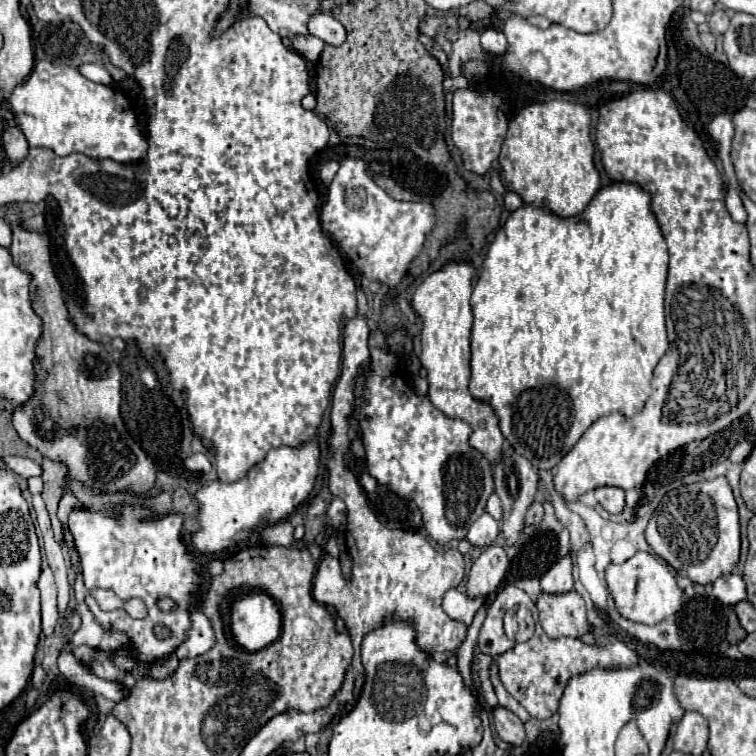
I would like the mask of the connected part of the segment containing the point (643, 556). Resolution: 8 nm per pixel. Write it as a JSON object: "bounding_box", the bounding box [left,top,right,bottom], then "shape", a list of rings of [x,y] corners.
{"bounding_box":[605,552,683,626],"shape":[[[637,552],[633,558],[629,558],[623,564],[611,564],[605,576],[615,606],[619,614],[627,620],[653,626],[663,622],[667,616],[673,616],[683,604],[683,590],[677,586],[677,580],[669,564],[647,552]]]}

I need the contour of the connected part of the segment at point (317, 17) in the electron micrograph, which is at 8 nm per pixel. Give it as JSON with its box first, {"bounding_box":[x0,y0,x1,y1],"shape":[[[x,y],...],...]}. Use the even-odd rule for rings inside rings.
{"bounding_box":[309,12,345,46],"shape":[[[317,12],[309,18],[309,32],[333,46],[339,46],[345,38],[343,24],[325,12]]]}

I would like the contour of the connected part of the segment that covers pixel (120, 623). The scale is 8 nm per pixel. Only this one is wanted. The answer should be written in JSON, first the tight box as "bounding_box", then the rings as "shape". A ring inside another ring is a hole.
{"bounding_box":[69,504,207,662],"shape":[[[119,504],[113,506],[111,510],[89,510],[89,508],[75,508],[69,514],[69,530],[75,538],[75,548],[79,552],[81,558],[81,570],[83,570],[83,580],[85,580],[85,588],[91,592],[93,588],[105,588],[115,592],[121,600],[129,600],[129,598],[141,598],[147,604],[147,622],[135,622],[131,616],[127,616],[125,610],[111,610],[105,612],[99,608],[97,600],[87,594],[85,604],[87,608],[93,612],[97,624],[103,630],[117,630],[123,632],[129,638],[129,644],[133,648],[133,652],[137,654],[137,658],[141,662],[159,662],[163,658],[169,658],[185,640],[187,640],[187,632],[191,628],[191,606],[195,602],[195,594],[197,590],[207,582],[205,574],[201,572],[201,566],[197,564],[195,556],[189,552],[189,548],[185,546],[183,538],[181,538],[181,530],[185,524],[185,518],[181,514],[167,514],[167,516],[155,516],[151,512],[149,506],[139,506],[139,504]],[[159,596],[169,596],[179,604],[179,612],[173,614],[163,614],[157,606],[155,600]],[[155,624],[165,624],[171,630],[171,640],[157,640],[153,636],[153,626]]]}

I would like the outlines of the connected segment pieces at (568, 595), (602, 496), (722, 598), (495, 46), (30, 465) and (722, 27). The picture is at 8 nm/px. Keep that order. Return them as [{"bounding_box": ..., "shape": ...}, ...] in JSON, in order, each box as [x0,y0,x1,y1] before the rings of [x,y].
[{"bounding_box":[537,590,591,638],"shape":[[[575,590],[561,594],[539,592],[537,610],[541,626],[551,638],[581,638],[585,632],[591,630],[585,602]]]},{"bounding_box":[595,486,625,514],"shape":[[[601,486],[595,488],[597,502],[611,514],[619,514],[625,508],[625,492],[615,486]]]},{"bounding_box":[713,574,745,606],"shape":[[[723,574],[713,582],[713,596],[725,606],[735,606],[745,594],[745,580],[739,574]]]},{"bounding_box":[481,28,509,52],"shape":[[[487,28],[483,34],[481,34],[481,46],[485,52],[507,52],[509,44],[507,44],[507,38],[501,30],[495,30],[495,28]]]},{"bounding_box":[3,456,41,478],"shape":[[[5,456],[3,462],[17,472],[23,478],[31,478],[31,476],[41,476],[41,466],[37,462],[33,462],[31,458],[23,458],[23,456]]]},{"bounding_box":[709,10,729,34],"shape":[[[717,10],[709,16],[709,26],[713,34],[723,34],[729,26],[729,14],[725,10]]]}]

